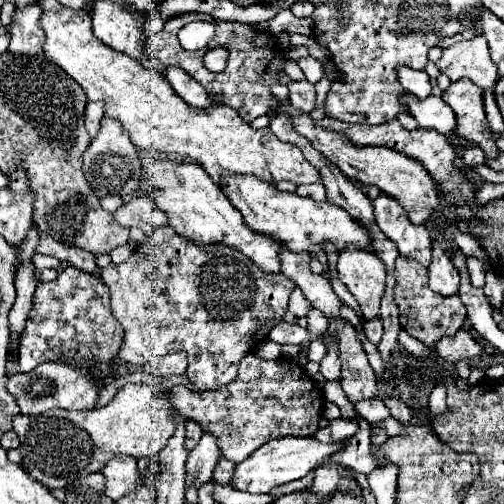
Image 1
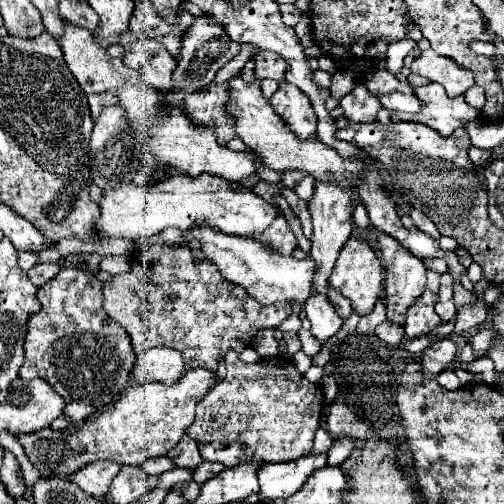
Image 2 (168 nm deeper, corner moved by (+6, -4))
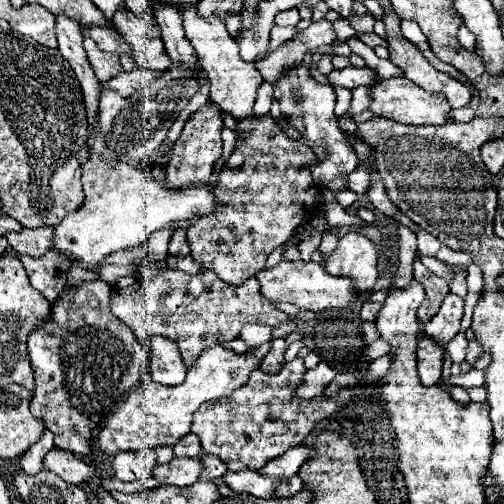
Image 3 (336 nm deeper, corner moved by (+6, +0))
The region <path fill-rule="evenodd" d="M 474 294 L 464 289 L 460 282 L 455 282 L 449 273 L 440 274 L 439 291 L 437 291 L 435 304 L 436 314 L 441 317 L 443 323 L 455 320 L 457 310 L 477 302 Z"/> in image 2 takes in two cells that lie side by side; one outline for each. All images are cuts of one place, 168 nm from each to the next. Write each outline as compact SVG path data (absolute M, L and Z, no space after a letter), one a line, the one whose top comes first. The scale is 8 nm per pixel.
M449 273L440 274L435 310L443 323L455 320L457 315L457 307L453 301L453 285L455 285L455 279L452 278L452 275L449 275Z
M455 282L453 285L453 301L457 307L457 310L462 309L465 306L474 305L477 302L475 293L464 289L460 282Z

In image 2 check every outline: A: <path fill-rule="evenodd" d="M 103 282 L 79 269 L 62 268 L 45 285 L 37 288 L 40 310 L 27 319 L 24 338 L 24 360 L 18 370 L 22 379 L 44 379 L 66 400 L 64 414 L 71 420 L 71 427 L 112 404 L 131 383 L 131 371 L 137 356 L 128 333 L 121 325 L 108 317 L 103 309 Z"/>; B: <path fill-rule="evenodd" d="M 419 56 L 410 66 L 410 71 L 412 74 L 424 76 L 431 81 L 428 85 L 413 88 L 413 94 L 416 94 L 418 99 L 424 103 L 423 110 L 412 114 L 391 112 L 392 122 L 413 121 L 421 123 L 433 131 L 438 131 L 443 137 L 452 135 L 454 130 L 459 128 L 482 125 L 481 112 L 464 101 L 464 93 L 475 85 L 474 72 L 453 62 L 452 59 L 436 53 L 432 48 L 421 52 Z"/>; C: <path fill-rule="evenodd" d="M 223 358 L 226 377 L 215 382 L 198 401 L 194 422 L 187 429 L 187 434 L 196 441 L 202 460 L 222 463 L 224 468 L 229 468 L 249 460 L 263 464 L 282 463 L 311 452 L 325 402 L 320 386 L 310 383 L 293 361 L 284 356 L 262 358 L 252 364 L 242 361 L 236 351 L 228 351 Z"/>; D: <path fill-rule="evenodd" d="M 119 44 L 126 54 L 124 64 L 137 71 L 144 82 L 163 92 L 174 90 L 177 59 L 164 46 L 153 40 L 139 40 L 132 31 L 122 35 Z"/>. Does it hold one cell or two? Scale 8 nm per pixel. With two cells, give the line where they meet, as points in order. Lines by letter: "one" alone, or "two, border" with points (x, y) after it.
A: one
B: two, border (431, 82), (438, 83), (453, 97), (459, 94), (463, 96)
C: one
D: one

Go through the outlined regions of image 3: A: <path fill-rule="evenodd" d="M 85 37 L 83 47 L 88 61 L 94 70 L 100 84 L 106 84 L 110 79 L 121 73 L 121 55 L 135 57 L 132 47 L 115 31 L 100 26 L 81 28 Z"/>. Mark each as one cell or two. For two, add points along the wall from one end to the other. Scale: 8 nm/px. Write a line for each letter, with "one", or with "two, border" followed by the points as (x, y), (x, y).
A: two, border (85, 37), (88, 36), (102, 50), (115, 53), (118, 56)

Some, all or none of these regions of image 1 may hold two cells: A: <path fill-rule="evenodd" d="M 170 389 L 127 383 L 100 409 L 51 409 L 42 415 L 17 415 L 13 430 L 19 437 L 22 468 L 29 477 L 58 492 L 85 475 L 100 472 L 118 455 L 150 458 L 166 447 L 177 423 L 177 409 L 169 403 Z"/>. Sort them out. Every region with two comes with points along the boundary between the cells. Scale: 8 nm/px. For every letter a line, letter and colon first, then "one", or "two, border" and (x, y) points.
A: one

